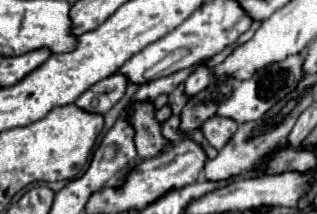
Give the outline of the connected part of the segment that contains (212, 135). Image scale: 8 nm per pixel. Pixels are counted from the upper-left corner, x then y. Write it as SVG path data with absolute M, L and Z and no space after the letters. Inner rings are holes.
M214 115L212 119L208 119L202 125L202 131L204 131L208 143L216 149L224 147L224 143L228 143L228 139L236 133L236 129L238 129L236 121L226 119L226 117L218 117L218 115Z

